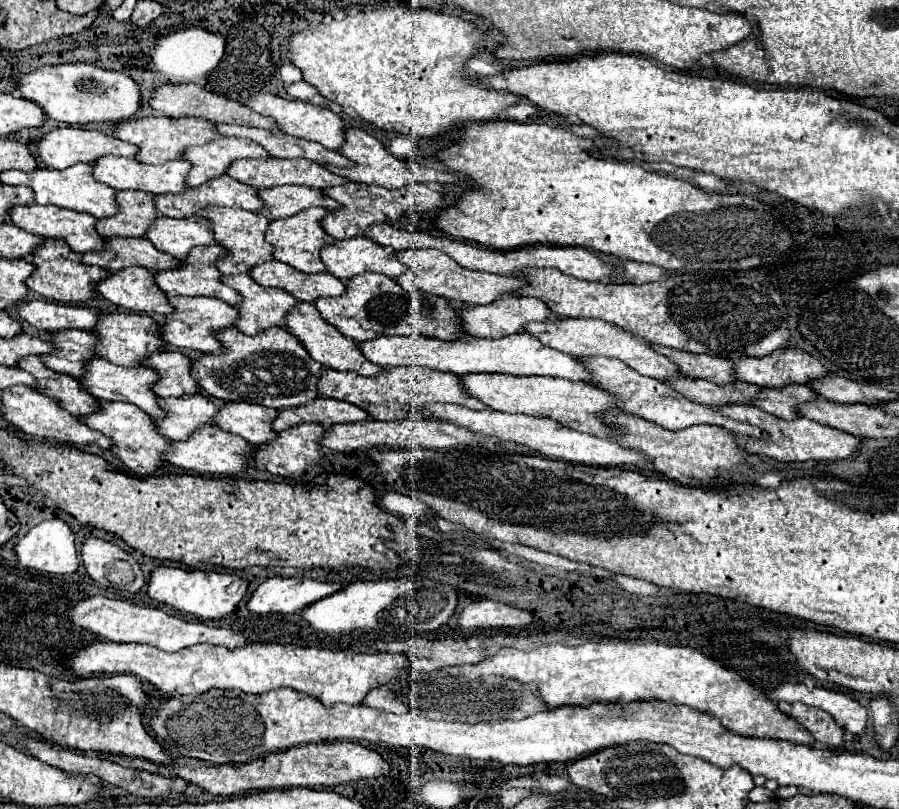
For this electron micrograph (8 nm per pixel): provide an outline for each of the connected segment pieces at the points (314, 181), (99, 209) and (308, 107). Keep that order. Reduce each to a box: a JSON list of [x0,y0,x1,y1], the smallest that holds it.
[[228,157,348,189],[28,163,120,219],[248,93,346,151]]

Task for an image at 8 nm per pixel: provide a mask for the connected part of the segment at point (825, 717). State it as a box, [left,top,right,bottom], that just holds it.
[778,703,844,749]

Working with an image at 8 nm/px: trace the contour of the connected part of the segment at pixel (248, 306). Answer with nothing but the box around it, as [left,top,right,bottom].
[222,275,298,335]

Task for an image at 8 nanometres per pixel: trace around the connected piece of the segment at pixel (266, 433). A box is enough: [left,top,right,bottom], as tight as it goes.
[216,403,278,445]

